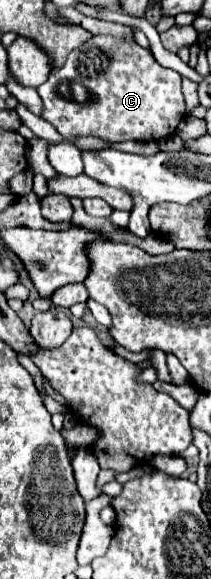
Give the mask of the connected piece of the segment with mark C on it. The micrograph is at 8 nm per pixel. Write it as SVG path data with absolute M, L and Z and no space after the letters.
M93 35L67 55L67 63L59 71L51 71L49 79L39 85L43 101L41 117L49 121L65 139L77 135L97 135L109 141L159 141L177 131L179 121L185 117L185 101L181 93L181 75L161 67L149 49L143 49L133 39L117 39L111 35Z

